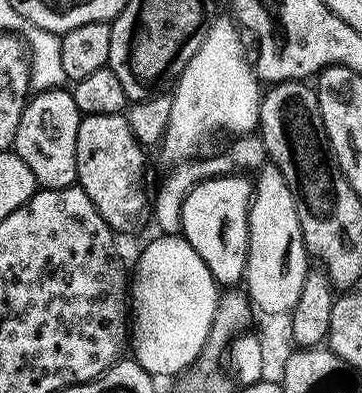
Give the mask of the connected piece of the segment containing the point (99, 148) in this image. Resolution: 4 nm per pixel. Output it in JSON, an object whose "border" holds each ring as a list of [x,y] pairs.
{"border":[[[123,114],[113,116],[82,115],[77,128],[77,184],[93,200],[93,208],[101,212],[105,224],[109,224],[116,235],[131,234],[149,222],[149,194],[147,198],[147,154],[148,151],[133,136]]]}

